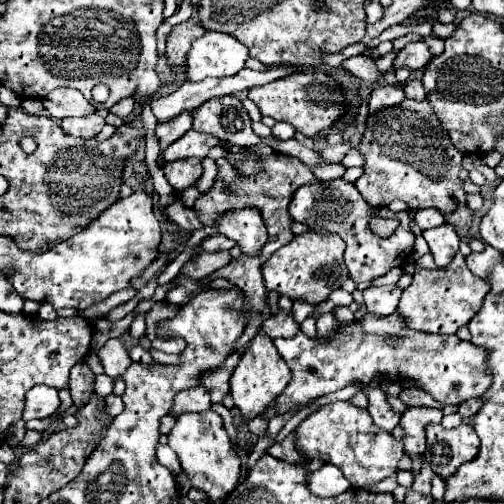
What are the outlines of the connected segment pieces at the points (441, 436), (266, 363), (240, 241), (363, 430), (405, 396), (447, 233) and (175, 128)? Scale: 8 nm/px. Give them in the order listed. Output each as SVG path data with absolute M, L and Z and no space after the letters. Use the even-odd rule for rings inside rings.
M431 423L426 427L426 452L424 458L436 476L448 478L456 468L478 454L480 438L472 426L458 426L454 430L444 430L440 424Z
M260 332L254 340L250 340L250 350L242 356L230 380L230 394L234 400L234 408L240 412L242 422L246 424L254 416L264 414L276 402L280 392L286 388L288 380L290 380L288 366L284 364L284 360L280 360L280 354L276 352L272 340Z
M256 208L228 212L228 216L220 216L220 224L216 228L220 234L236 240L236 244L242 246L242 254L246 256L258 256L266 244L266 228Z
M350 402L322 406L296 428L296 434L296 448L300 448L306 458L320 458L338 466L352 486L370 486L384 480L398 470L398 460L404 456L402 444L390 432L376 428L366 408L356 408Z
M403 389L399 395L400 400L409 406L428 406L437 409L441 409L443 405L434 400L430 394L426 393L422 389Z
M442 224L440 228L424 230L422 236L426 238L426 242L430 246L430 254L434 256L434 262L438 268L448 266L452 262L452 258L458 254L460 238L458 238L454 226Z
M182 112L170 122L156 126L156 138L160 144L160 150L164 152L172 142L176 142L180 136L184 136L192 128L192 112Z

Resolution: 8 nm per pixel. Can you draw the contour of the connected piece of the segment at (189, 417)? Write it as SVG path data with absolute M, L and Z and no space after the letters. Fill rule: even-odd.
M216 412L182 414L168 434L168 446L176 452L182 470L190 476L192 486L200 488L210 502L222 500L230 494L240 480L240 458L234 452L222 418Z

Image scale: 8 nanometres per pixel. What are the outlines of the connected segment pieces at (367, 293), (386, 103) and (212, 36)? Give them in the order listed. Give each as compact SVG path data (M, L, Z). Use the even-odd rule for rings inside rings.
M392 284L392 286L370 286L363 290L364 304L366 312L372 316L388 316L394 314L398 308L402 290Z
M390 84L390 86L376 86L374 92L370 94L370 100L368 100L368 108L370 108L370 114L376 114L380 112L382 108L392 108L392 106L400 106L400 102L404 102L406 96L404 96L404 90L396 84Z
M206 32L192 42L186 54L186 80L200 82L208 76L234 76L244 68L246 58L248 48L236 38L224 36L222 32Z

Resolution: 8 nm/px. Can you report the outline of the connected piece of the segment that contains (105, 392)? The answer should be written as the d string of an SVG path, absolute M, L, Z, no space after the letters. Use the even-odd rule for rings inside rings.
M102 374L102 376L96 378L96 394L100 394L100 396L110 396L110 394L112 394L112 388L114 388L114 380L112 380L110 376Z

